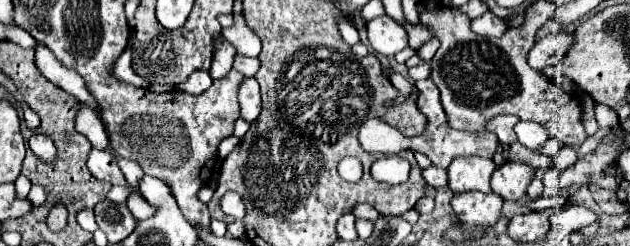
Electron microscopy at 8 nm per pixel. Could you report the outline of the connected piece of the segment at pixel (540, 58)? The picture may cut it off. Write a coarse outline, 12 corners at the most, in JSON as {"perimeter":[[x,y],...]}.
{"perimeter":[[569,32],[535,42],[528,63],[555,66],[571,46]]}

